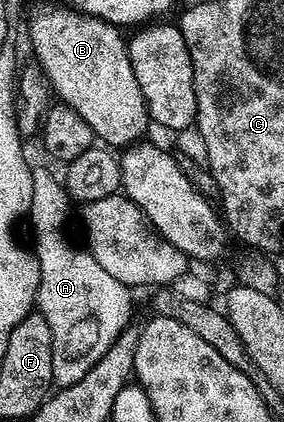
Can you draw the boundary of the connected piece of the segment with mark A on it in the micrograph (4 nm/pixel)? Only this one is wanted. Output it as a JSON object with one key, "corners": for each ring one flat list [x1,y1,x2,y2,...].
{"corners":[[32,169,33,200,29,211,31,226,35,229,35,246,33,253,39,259,39,297,38,313,45,316,49,324,49,332,53,336,53,376,56,387,65,387,77,383,103,356,117,340,124,329,129,326,131,318,131,294,128,287,122,286,97,260,93,260,90,250,82,245,74,246,63,235,63,225,67,222,67,188,47,170]]}

